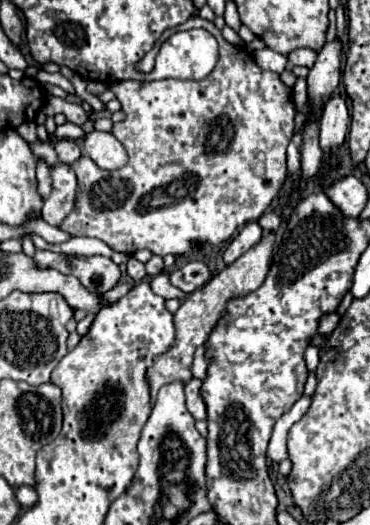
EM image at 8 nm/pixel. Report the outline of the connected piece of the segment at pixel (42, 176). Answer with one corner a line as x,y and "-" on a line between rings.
37,158
37,182
39,182
39,194
47,198
51,194
53,180
51,180
51,168
43,158

